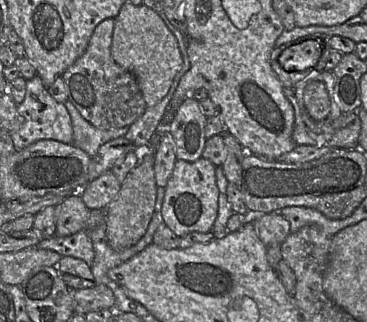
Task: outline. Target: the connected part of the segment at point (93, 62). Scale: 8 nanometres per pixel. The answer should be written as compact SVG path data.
M114 18L101 21L94 29L86 51L62 74L69 100L82 117L99 129L130 126L145 112L147 105L142 96L135 75L120 67L112 58L111 44L114 30Z

